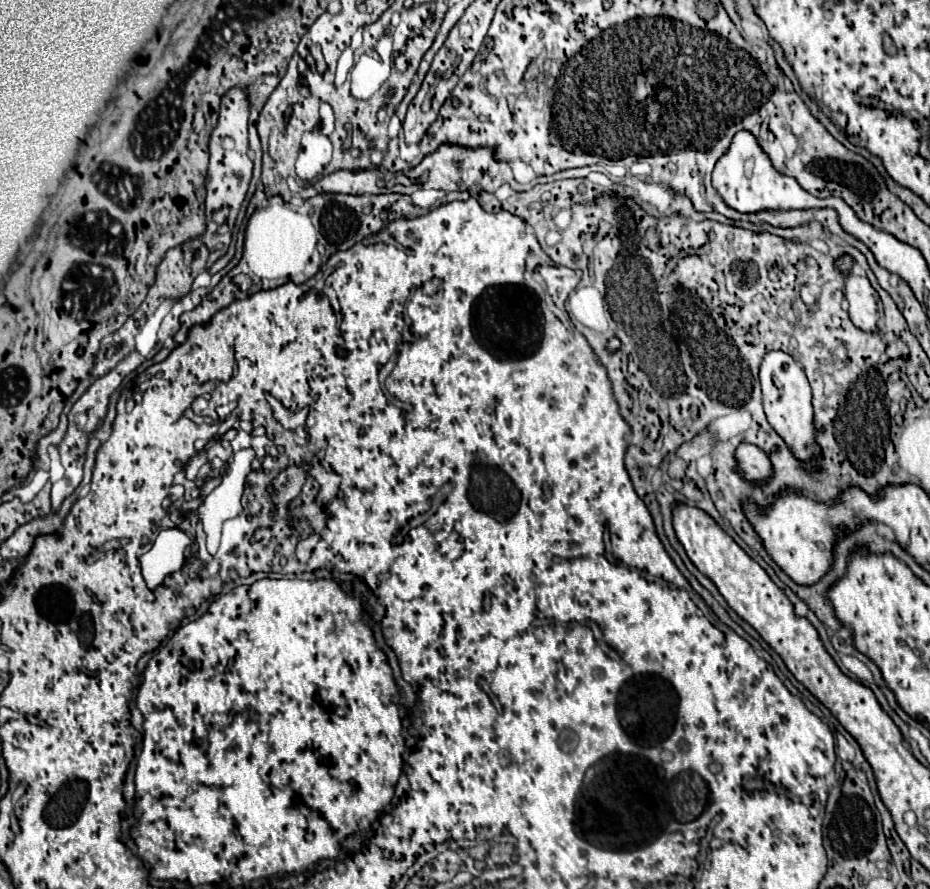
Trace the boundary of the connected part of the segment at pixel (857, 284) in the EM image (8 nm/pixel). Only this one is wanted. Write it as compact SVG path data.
M844 256L836 262L836 266L846 274L846 300L848 300L848 314L856 328L864 332L876 332L878 320L884 318L882 302L876 290L870 286L866 276L852 274L852 258Z

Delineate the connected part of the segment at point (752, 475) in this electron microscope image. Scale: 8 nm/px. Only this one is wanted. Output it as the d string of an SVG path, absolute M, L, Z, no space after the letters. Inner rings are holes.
M742 442L734 450L734 460L736 460L736 470L744 476L744 480L748 480L754 486L764 486L774 474L770 458L754 444Z

